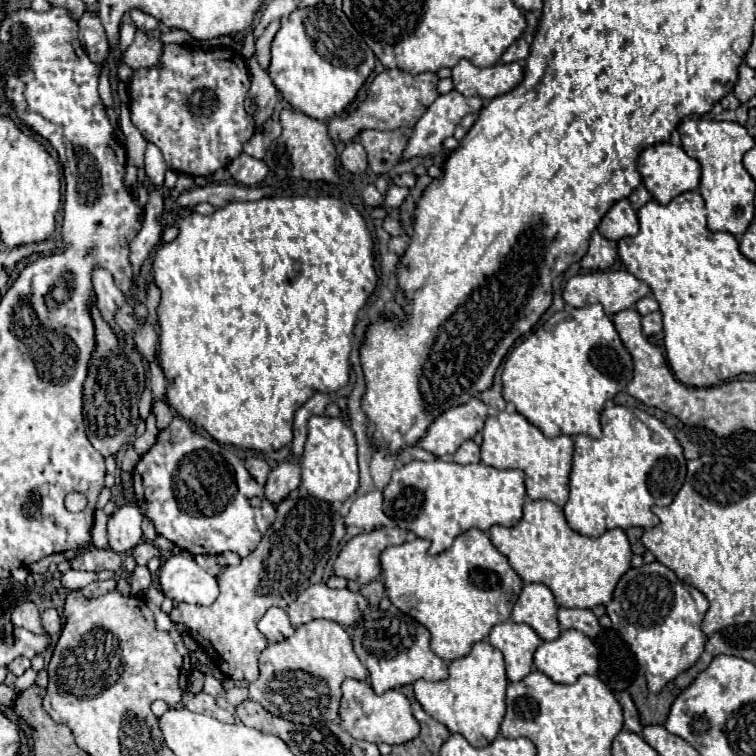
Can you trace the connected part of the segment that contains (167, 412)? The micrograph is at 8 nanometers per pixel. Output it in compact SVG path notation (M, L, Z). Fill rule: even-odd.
M154 400L154 402L152 402L152 414L156 416L156 426L158 426L158 430L168 428L168 424L170 424L172 418L174 418L174 410L172 410L164 400Z

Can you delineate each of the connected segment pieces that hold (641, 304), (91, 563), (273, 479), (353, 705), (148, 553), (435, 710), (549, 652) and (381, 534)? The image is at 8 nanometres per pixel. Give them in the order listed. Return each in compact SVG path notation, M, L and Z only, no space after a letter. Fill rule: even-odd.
M648 294L646 298L642 298L642 300L638 300L636 302L636 310L642 314L642 316L646 316L646 314L650 314L650 312L656 312L660 306L658 306L658 302L656 302L656 298L652 296L652 294Z
M100 548L84 550L70 564L74 570L92 570L92 572L112 570L116 574L122 570L122 558L110 548L106 548L106 550L100 550Z
M282 462L268 476L268 482L264 486L266 498L270 502L280 502L298 486L300 486L300 466L296 462Z
M352 678L342 682L340 720L348 734L352 734L356 740L366 740L372 744L406 744L408 740L414 740L420 734L420 726L412 716L410 700L400 690L388 690L382 696L376 696L368 682L358 682Z
M144 542L144 544L138 544L138 546L132 550L132 556L134 556L136 564L146 564L152 556L160 556L160 552L158 552L158 548L156 548L154 544Z
M478 642L472 646L470 654L458 658L448 668L450 676L442 682L414 682L416 700L422 704L424 712L428 712L434 720L444 724L450 732L462 734L472 746L482 748L490 744L498 732L506 712L506 670L504 656L500 650L490 646L488 642Z
M566 630L552 642L542 642L534 654L534 666L558 684L574 684L582 674L598 674L598 650L594 642L576 630Z
M378 528L368 534L358 534L338 554L334 562L334 574L358 584L368 584L380 576L380 552L388 546L400 546L406 542L406 530L402 528Z

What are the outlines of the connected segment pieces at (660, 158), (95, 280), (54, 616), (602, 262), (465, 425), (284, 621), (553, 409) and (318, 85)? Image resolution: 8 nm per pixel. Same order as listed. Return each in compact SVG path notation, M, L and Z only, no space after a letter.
M670 142L648 146L638 158L638 172L642 176L646 190L662 206L666 206L672 198L676 198L682 192L696 190L698 184L700 184L700 164L698 164L698 160L690 158L680 146L674 146Z
M100 266L92 270L92 288L96 294L96 306L102 312L102 318L112 324L114 312L126 302L124 294L118 290L118 286L112 280L112 274Z
M46 608L42 612L42 626L44 626L44 632L50 634L50 636L54 636L54 634L60 632L62 620L60 620L60 616L58 616L58 612L54 608Z
M594 232L592 238L590 238L588 252L580 260L580 266L586 268L586 270L606 270L606 268L610 268L614 264L614 260L616 260L616 246L614 246L614 242L606 240L598 232Z
M472 398L464 406L454 406L434 420L418 446L438 458L450 458L464 440L472 440L484 428L486 418L488 406L480 398Z
M270 608L258 622L258 630L274 644L290 638L296 628L290 624L288 614L282 608Z
M590 304L584 308L566 308L562 312L556 312L542 326L538 326L510 352L502 370L502 396L506 402L512 402L516 410L530 424L538 426L548 438L556 438L560 434L586 434L590 438L600 438L600 412L606 400L612 400L624 386L630 384L632 372L632 356L624 348L612 320L604 314L600 304Z
M322 2L314 8L294 10L280 22L282 26L272 42L272 62L268 68L274 86L294 110L314 120L326 122L332 116L344 114L376 66L374 52L344 14L336 14Z

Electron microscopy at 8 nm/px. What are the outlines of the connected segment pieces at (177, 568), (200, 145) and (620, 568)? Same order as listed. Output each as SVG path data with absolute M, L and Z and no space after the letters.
M170 556L160 568L160 588L174 602L210 606L218 596L218 582L194 558Z
M164 44L160 64L154 68L138 68L128 82L130 116L132 124L140 130L146 142L154 142L162 154L168 170L188 176L212 176L216 170L226 168L236 156L242 154L244 144L254 134L254 120L244 110L244 98L250 90L250 76L246 60L232 48L186 48L180 44Z
M526 500L524 518L512 526L492 526L492 544L502 552L524 584L544 584L556 596L562 608L594 608L612 600L612 592L632 566L632 550L624 530L608 530L598 540L574 532L560 506L550 500Z

